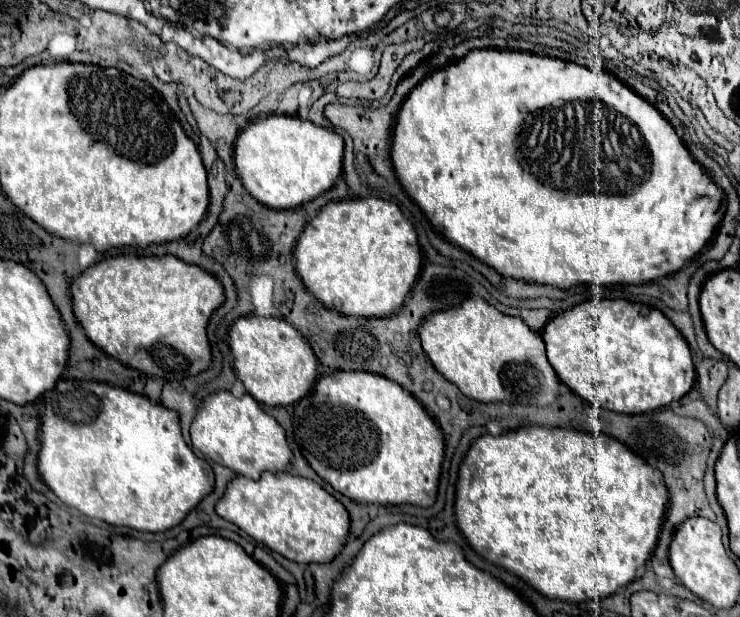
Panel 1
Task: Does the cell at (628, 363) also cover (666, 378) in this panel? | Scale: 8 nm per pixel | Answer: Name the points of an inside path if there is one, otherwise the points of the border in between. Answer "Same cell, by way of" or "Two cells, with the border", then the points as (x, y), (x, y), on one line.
Same cell, by way of (651, 380), (654, 383)

